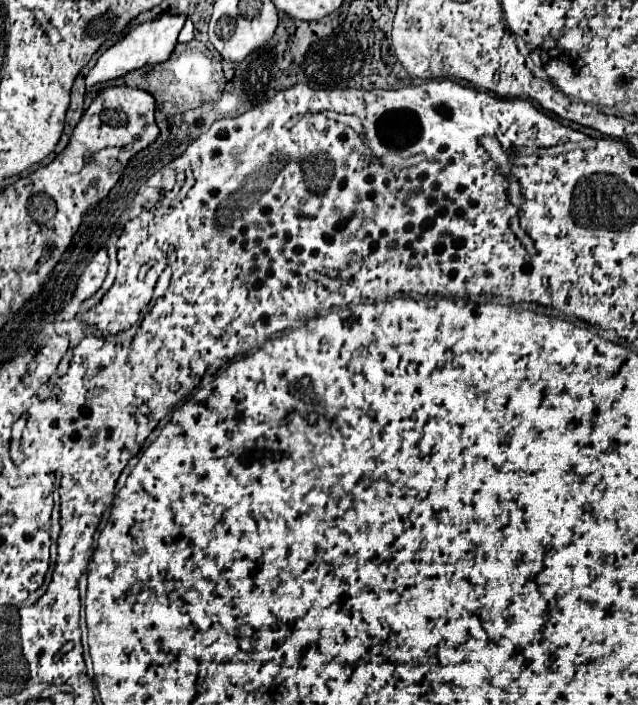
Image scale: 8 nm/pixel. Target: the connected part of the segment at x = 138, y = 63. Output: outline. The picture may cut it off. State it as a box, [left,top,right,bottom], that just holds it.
[86,15,186,89]

